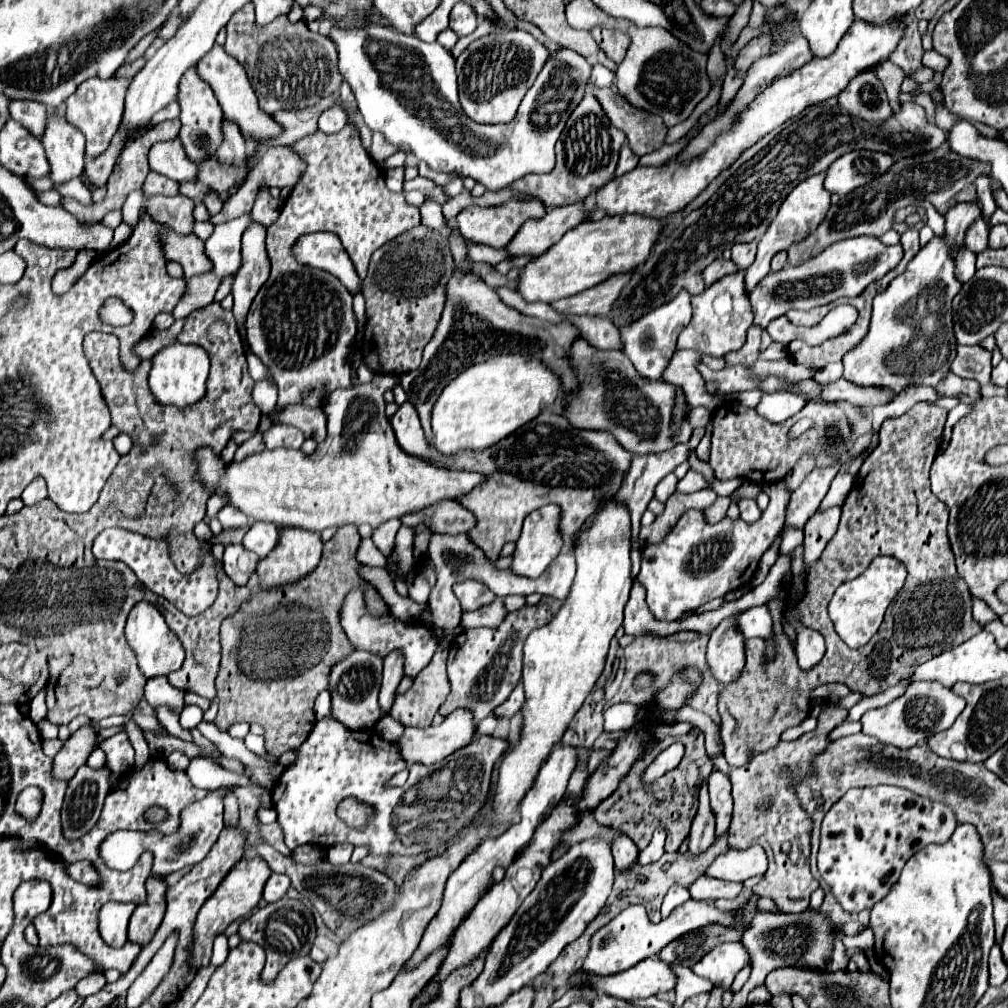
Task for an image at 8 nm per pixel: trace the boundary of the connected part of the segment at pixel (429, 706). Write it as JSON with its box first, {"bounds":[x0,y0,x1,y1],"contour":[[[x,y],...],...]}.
{"bounds":[391,639,449,727],"contour":[[[443,639],[439,641],[439,647],[437,647],[437,653],[433,657],[433,661],[429,663],[431,667],[425,667],[421,671],[421,675],[417,675],[417,679],[414,679],[411,689],[403,695],[397,695],[395,697],[395,703],[393,703],[393,709],[391,709],[391,717],[395,721],[399,721],[401,725],[405,727],[429,727],[435,713],[439,711],[439,707],[445,703],[445,697],[449,693],[449,681],[446,672],[447,651],[449,651],[449,641]]]}

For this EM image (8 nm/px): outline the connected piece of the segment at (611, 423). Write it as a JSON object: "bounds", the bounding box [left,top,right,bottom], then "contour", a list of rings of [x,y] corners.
{"bounds":[563,339,693,455],"contour":[[[577,339],[571,347],[571,363],[579,375],[581,391],[563,411],[573,427],[591,431],[609,431],[633,455],[661,453],[677,443],[687,443],[693,429],[689,425],[689,403],[685,403],[685,419],[673,431],[673,407],[677,403],[677,387],[665,381],[641,377],[621,351],[603,351]]]}

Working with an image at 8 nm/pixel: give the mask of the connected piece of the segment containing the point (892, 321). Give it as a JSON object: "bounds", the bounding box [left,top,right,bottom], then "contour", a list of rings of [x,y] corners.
{"bounds":[843,203,981,395],"contour":[[[959,203],[945,213],[945,237],[933,237],[927,247],[923,247],[915,259],[905,267],[901,275],[897,275],[889,287],[875,295],[873,299],[873,313],[871,323],[865,339],[853,351],[843,355],[843,377],[861,387],[885,387],[899,395],[909,385],[931,385],[935,387],[945,373],[949,373],[949,365],[955,359],[957,341],[953,335],[953,321],[951,321],[951,301],[959,293],[961,283],[955,279],[955,261],[949,257],[949,247],[963,245],[963,235],[969,225],[981,217],[981,209],[977,203]]]}

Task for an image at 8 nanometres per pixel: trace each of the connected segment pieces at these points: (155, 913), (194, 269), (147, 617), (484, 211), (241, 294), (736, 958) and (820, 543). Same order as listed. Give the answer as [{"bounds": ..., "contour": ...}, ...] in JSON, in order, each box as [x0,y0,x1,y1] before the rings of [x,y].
[{"bounds":[127,877,165,945],"contour":[[[149,877],[147,879],[147,899],[145,903],[137,905],[137,909],[133,911],[131,919],[129,919],[129,931],[127,931],[127,939],[131,943],[137,945],[147,945],[151,941],[151,937],[155,935],[163,913],[165,913],[165,883],[157,877]]]},{"bounds":[161,229,211,277],"contour":[[[173,229],[161,231],[161,243],[167,261],[177,261],[185,269],[185,277],[207,273],[211,261],[203,253],[203,241],[195,235],[177,235]]]},{"bounds":[125,601,185,677],"contour":[[[147,601],[137,603],[133,607],[133,611],[129,613],[125,635],[127,635],[127,643],[131,645],[131,649],[137,655],[139,669],[145,677],[169,675],[171,671],[177,671],[185,659],[185,651],[181,647],[181,641],[177,639],[177,635],[173,635],[173,631],[169,631],[163,615]]]},{"bounds":[457,197,545,249],"contour":[[[531,197],[527,201],[509,201],[501,207],[479,207],[479,205],[465,207],[457,215],[457,225],[459,225],[465,241],[479,243],[479,245],[489,245],[493,249],[503,249],[505,245],[509,245],[509,241],[515,237],[515,233],[519,231],[519,227],[527,219],[541,219],[543,215],[545,215],[545,205],[539,199]]]},{"bounds":[231,223,270,326],"contour":[[[251,223],[243,235],[243,265],[233,279],[231,295],[235,297],[233,315],[238,326],[246,322],[249,305],[270,274],[270,263],[265,248],[266,228]]]},{"bounds":[693,943,749,989],"contour":[[[721,943],[693,965],[693,973],[709,979],[717,987],[729,989],[745,965],[749,965],[749,953],[741,943]]]},{"bounds":[804,507,841,575],"contour":[[[829,507],[829,509],[817,509],[813,517],[807,521],[804,528],[804,575],[809,572],[809,563],[817,559],[817,555],[823,553],[829,539],[835,535],[837,525],[841,517],[841,507]]]}]

